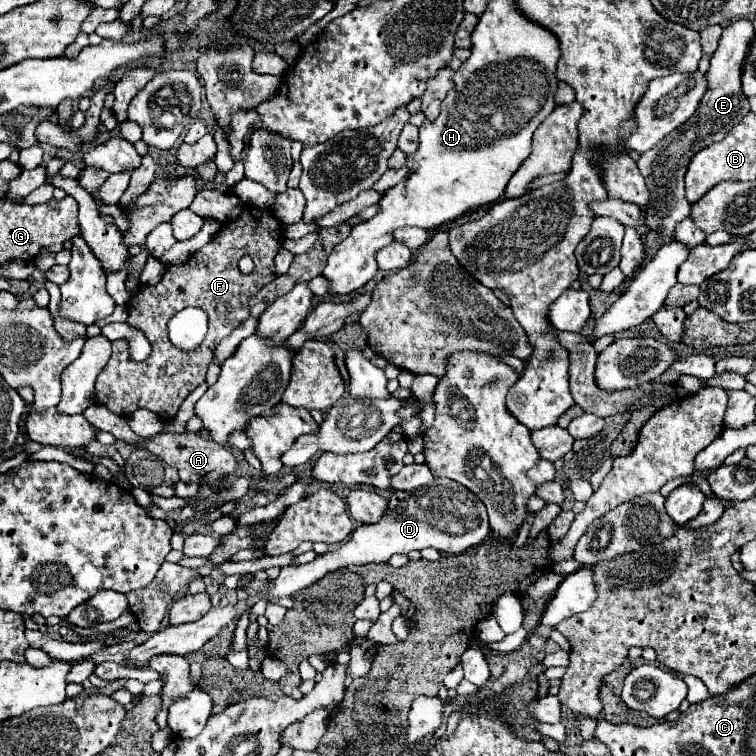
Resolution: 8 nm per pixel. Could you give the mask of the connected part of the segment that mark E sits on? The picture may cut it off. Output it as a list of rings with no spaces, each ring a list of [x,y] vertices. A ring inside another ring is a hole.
[[[735,20],[731,22],[719,40],[719,48],[711,58],[711,66],[705,72],[707,74],[707,92],[703,94],[697,112],[683,124],[679,130],[673,130],[667,134],[667,138],[659,140],[657,146],[643,152],[637,160],[639,172],[645,178],[647,190],[649,190],[649,202],[643,206],[643,226],[649,232],[657,234],[657,244],[669,244],[675,240],[675,226],[689,216],[689,202],[685,198],[683,188],[683,176],[691,162],[691,158],[701,152],[703,148],[719,142],[725,138],[725,134],[741,122],[741,118],[749,112],[749,100],[741,92],[741,66],[743,58],[747,56],[747,50],[751,48],[751,42],[755,40],[755,30],[751,20]]]

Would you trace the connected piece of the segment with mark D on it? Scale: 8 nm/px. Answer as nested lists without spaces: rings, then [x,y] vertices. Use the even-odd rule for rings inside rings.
[[[435,478],[433,486],[429,490],[413,490],[411,494],[407,492],[393,492],[391,500],[389,500],[389,510],[387,514],[381,518],[381,522],[371,524],[371,526],[359,526],[351,538],[347,542],[343,542],[337,550],[327,552],[317,556],[313,562],[303,564],[303,566],[285,566],[281,568],[281,574],[277,580],[271,582],[271,598],[283,598],[283,596],[293,596],[297,590],[303,590],[305,586],[311,586],[313,582],[317,582],[319,578],[323,578],[325,574],[337,570],[337,568],[345,568],[351,564],[371,564],[371,562],[387,562],[393,554],[407,554],[411,550],[423,550],[423,548],[435,548],[441,554],[461,554],[473,546],[479,546],[483,540],[487,540],[489,536],[489,522],[487,522],[487,512],[485,506],[479,498],[475,498],[475,494],[471,494],[471,490],[467,490],[465,486],[459,486],[455,480],[449,478]]]

